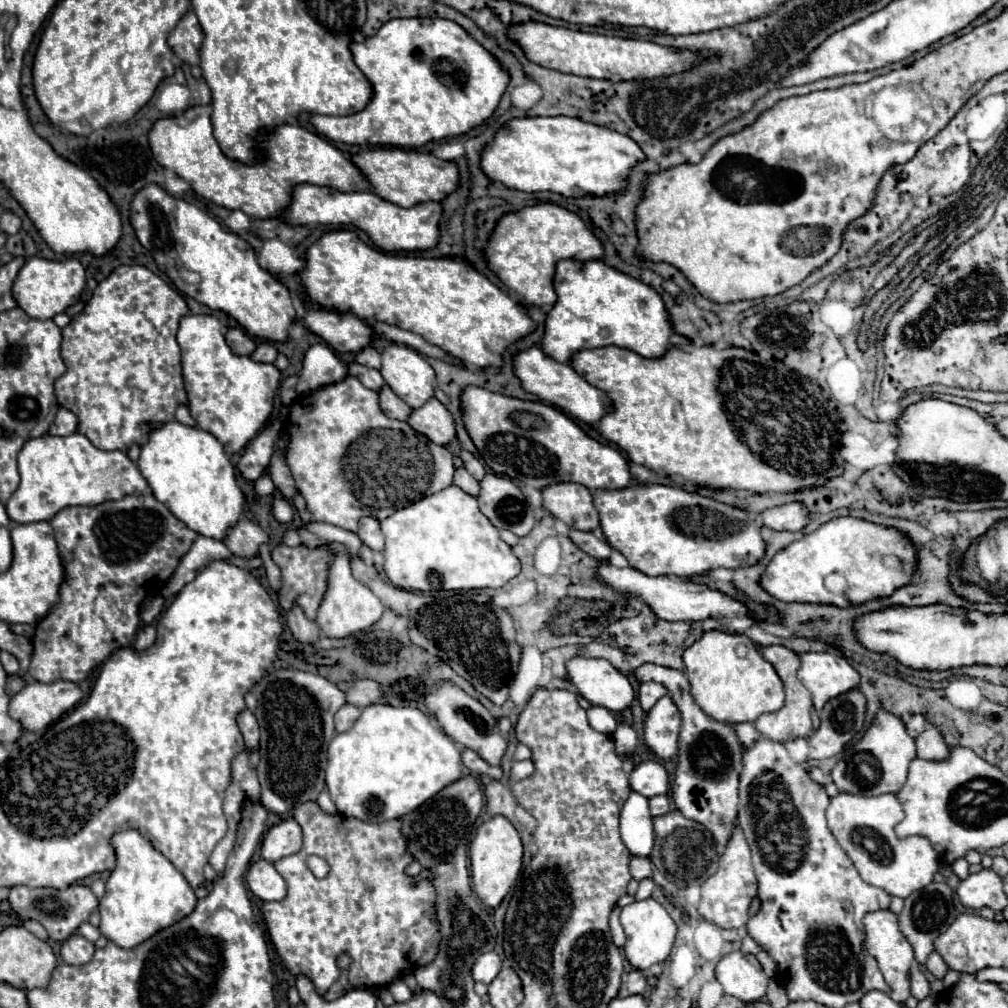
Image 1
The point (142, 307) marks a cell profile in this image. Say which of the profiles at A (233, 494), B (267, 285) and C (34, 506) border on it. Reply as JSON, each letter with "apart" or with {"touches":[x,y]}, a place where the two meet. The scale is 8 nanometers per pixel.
{"A":{"touches":[156,428]},"B":{"touches":[175,287]},"C":{"touches":[96,446]}}

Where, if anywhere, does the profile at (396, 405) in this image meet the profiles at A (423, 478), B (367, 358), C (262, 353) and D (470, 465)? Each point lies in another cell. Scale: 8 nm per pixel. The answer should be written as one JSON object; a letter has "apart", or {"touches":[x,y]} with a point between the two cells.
{"A":{"touches":[386,414]},"B":"apart","C":"apart","D":"apart"}

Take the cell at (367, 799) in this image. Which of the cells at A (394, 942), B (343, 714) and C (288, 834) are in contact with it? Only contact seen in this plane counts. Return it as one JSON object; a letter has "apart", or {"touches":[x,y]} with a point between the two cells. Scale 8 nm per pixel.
{"A":{"touches":[364,820]},"B":{"touches":[353,725]},"C":"apart"}

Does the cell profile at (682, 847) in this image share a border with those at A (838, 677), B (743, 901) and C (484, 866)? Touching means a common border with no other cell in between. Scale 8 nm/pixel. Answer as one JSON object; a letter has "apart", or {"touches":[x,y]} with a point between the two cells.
{"A":"apart","B":{"touches":[717,865]},"C":"apart"}

